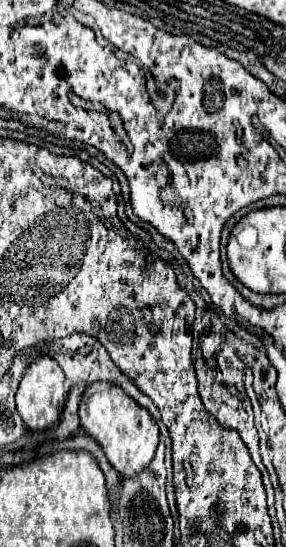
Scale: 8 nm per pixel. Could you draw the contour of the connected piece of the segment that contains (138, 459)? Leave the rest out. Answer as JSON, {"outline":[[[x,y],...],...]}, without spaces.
{"outline":[[[94,382],[86,388],[80,402],[80,424],[88,436],[98,440],[112,468],[126,478],[140,474],[152,462],[160,440],[158,426],[148,410],[138,406],[120,386],[114,386],[112,382]]]}

